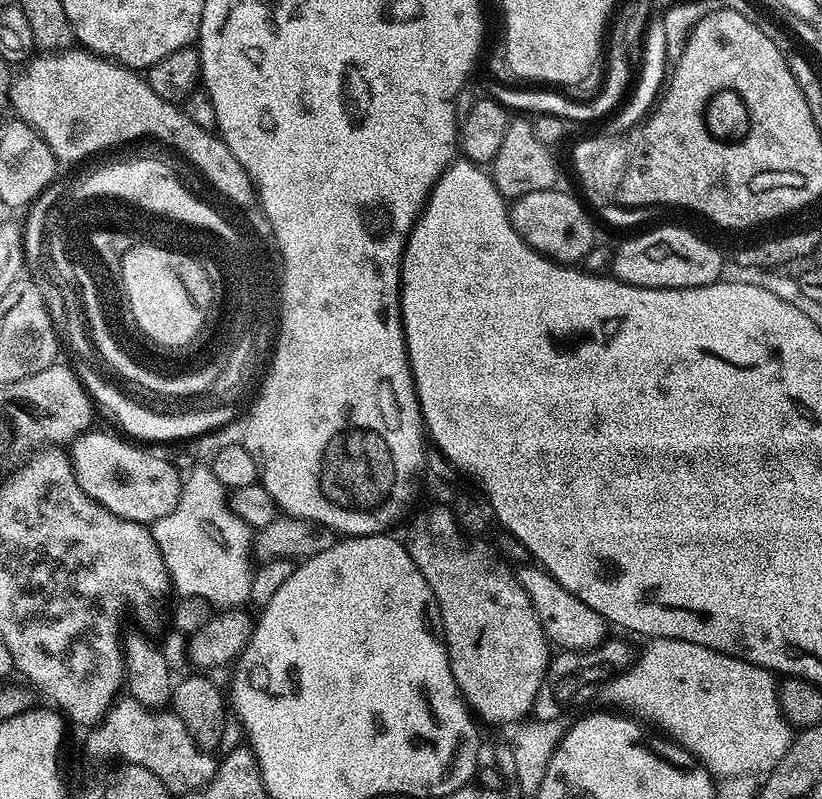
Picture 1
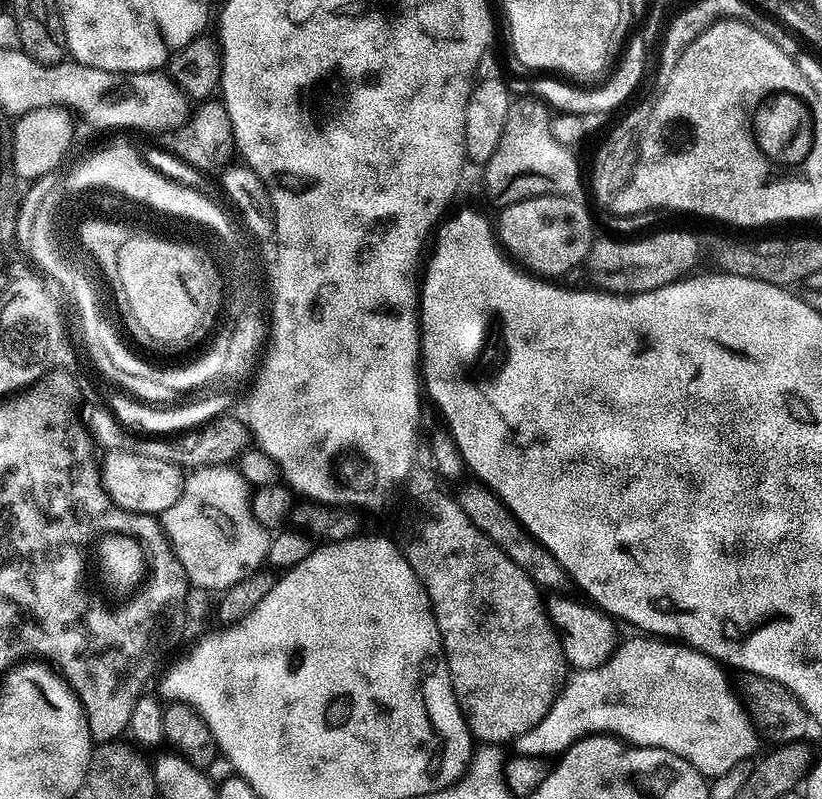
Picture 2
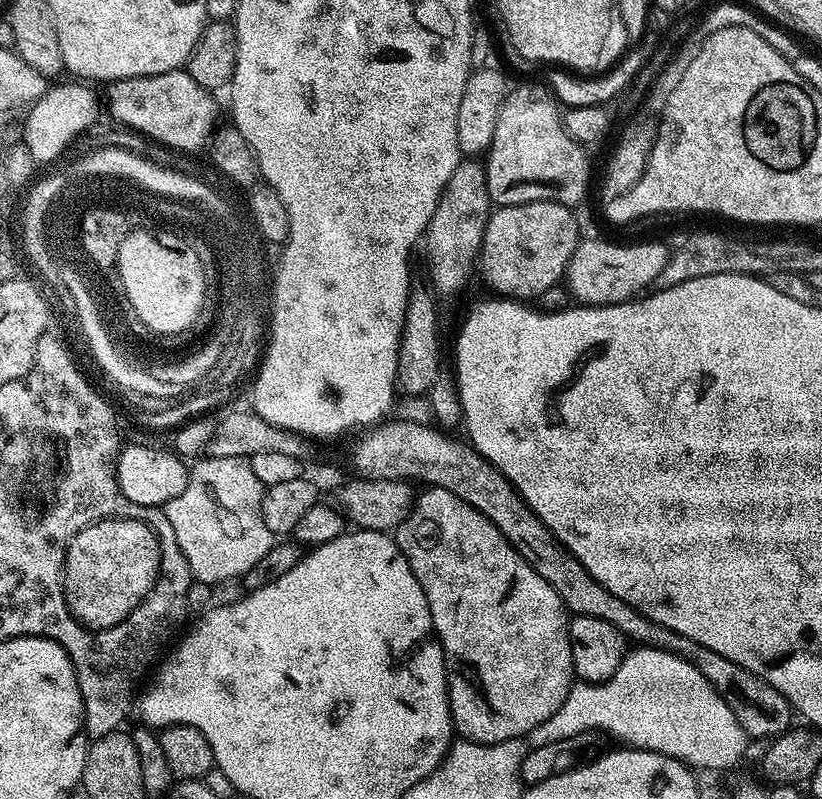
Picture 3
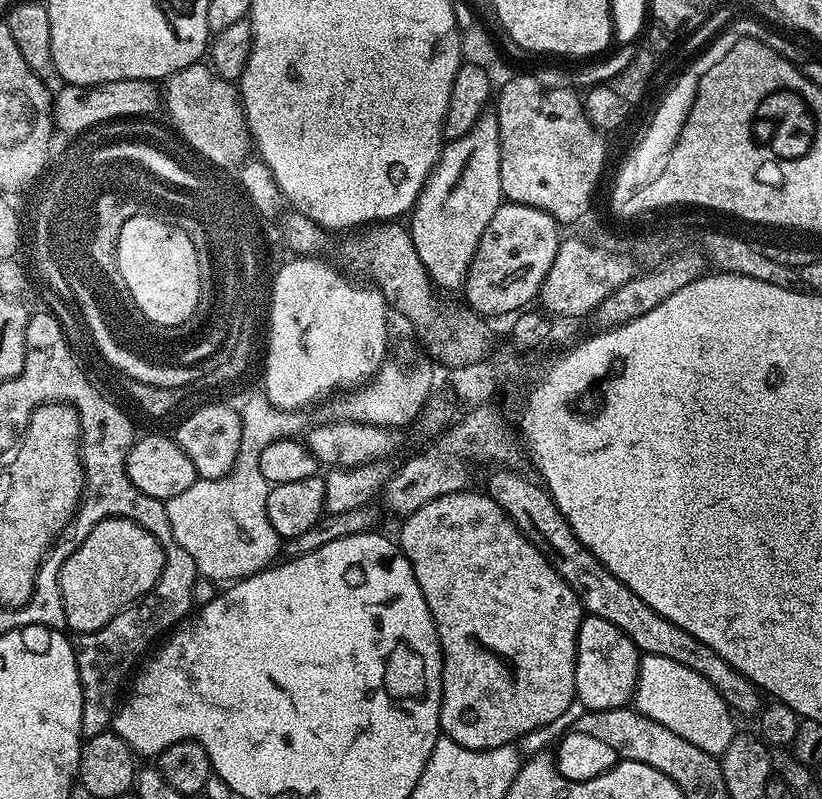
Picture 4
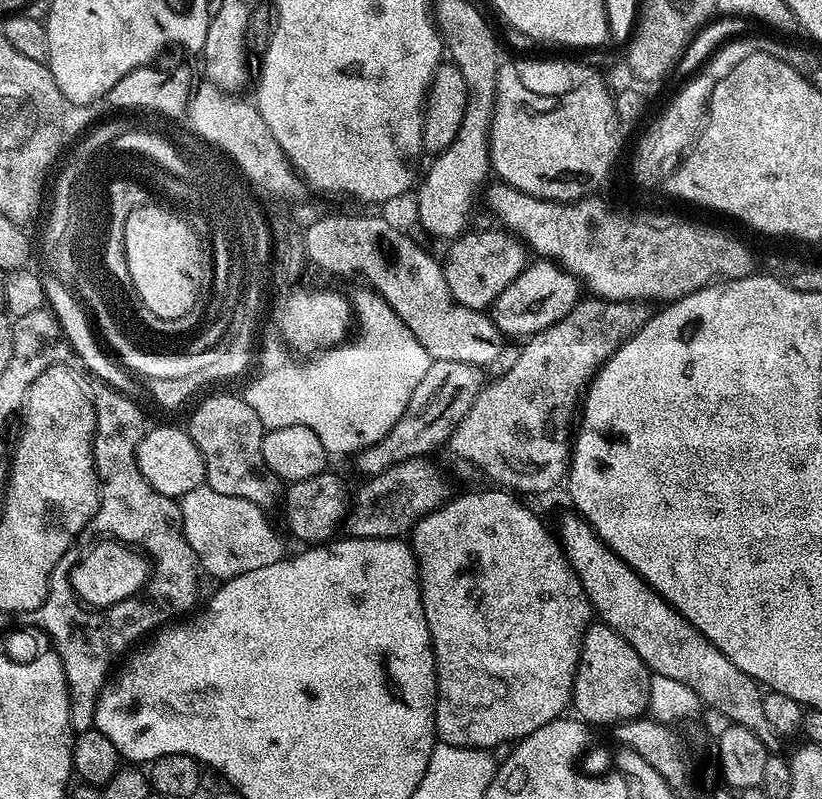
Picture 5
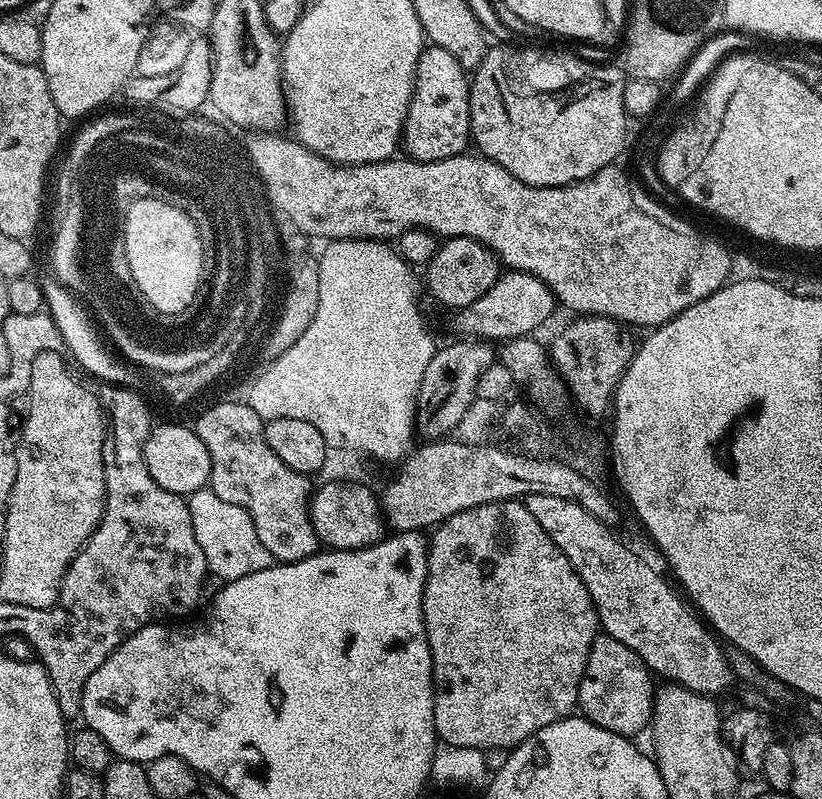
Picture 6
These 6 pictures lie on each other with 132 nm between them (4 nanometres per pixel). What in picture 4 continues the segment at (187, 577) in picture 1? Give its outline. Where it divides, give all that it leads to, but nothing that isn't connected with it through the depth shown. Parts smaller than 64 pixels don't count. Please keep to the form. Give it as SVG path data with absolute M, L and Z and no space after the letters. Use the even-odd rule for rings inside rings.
M257 398L246 405L248 409L239 409L242 442L232 471L213 480L198 478L188 489L182 490L182 494L174 494L174 498L166 502L170 530L174 530L178 546L194 558L199 575L215 582L235 582L263 572L282 552L282 538L274 526L270 526L270 518L264 513L270 486L266 478L262 478L258 458L270 442L295 437L302 416L299 411L293 416L271 412L264 401Z

